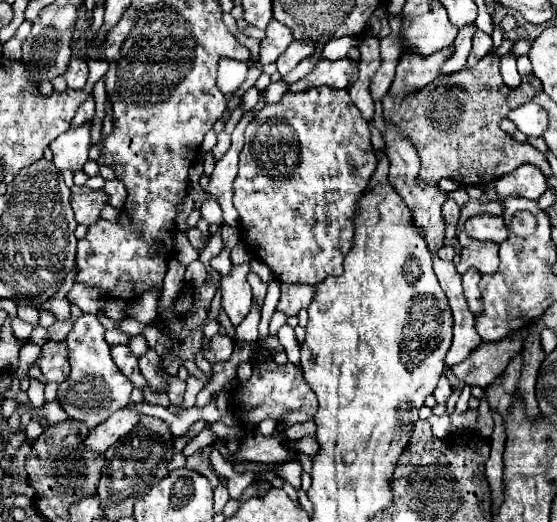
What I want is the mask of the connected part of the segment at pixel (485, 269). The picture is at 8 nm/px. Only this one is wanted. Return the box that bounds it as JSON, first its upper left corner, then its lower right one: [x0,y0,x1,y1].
[456,231,498,275]

